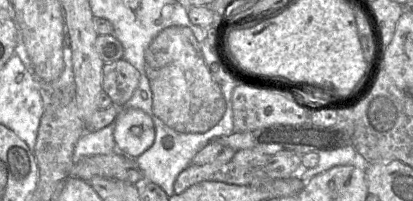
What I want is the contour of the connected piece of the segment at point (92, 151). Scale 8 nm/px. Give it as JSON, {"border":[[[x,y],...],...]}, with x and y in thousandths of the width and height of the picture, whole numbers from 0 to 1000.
{"border":[[[278,602],[230,652],[206,652],[186,701],[177,751],[177,816],[201,781],[223,771],[262,771],[286,756],[274,682]]]}

